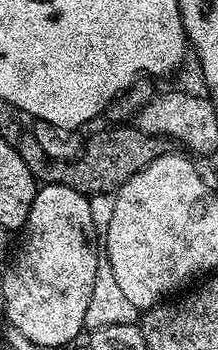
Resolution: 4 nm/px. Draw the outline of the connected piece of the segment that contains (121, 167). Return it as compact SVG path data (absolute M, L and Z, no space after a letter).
M114 124L106 129L110 130L102 130L99 134L85 139L82 153L78 155L76 163L52 159L30 130L23 131L16 145L24 164L28 165L28 170L33 172L39 183L60 184L87 196L114 194L127 180L136 176L136 172L140 172L145 166L152 164L152 160L167 153L167 139L146 134L138 129L137 125Z

